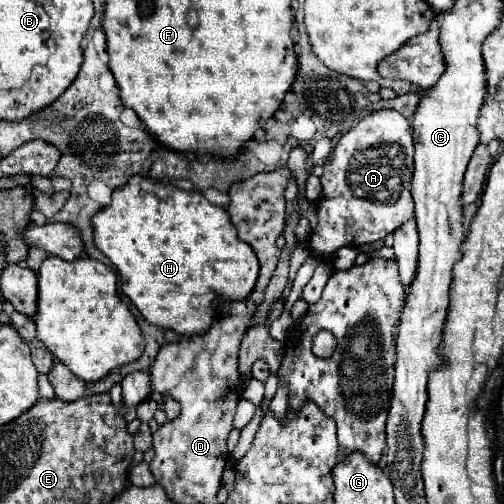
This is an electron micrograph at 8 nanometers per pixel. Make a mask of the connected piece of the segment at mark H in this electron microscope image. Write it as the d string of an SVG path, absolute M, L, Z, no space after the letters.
M132 176L112 192L112 202L92 216L94 244L110 258L120 272L122 292L140 314L154 326L176 330L182 336L196 336L208 330L216 318L216 300L240 300L250 294L258 278L258 258L246 242L238 240L228 212L204 198L198 190L180 190L154 178Z

